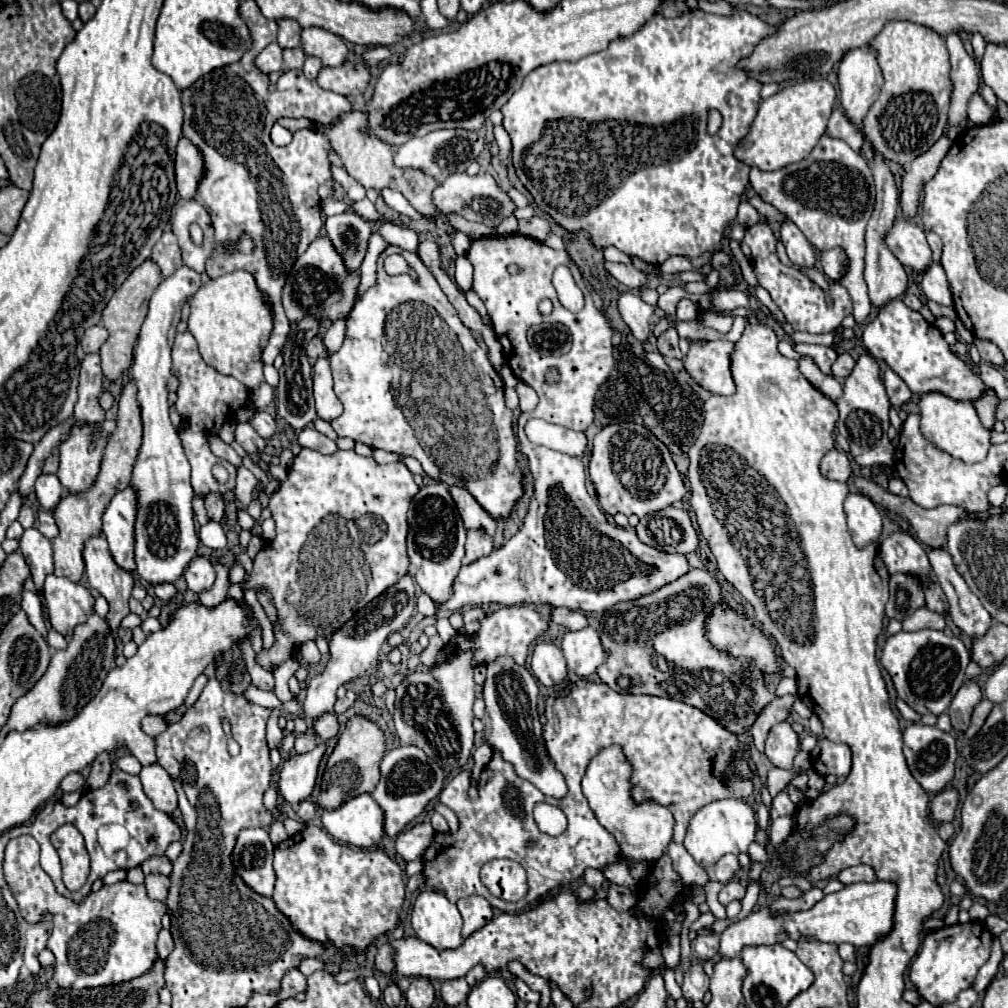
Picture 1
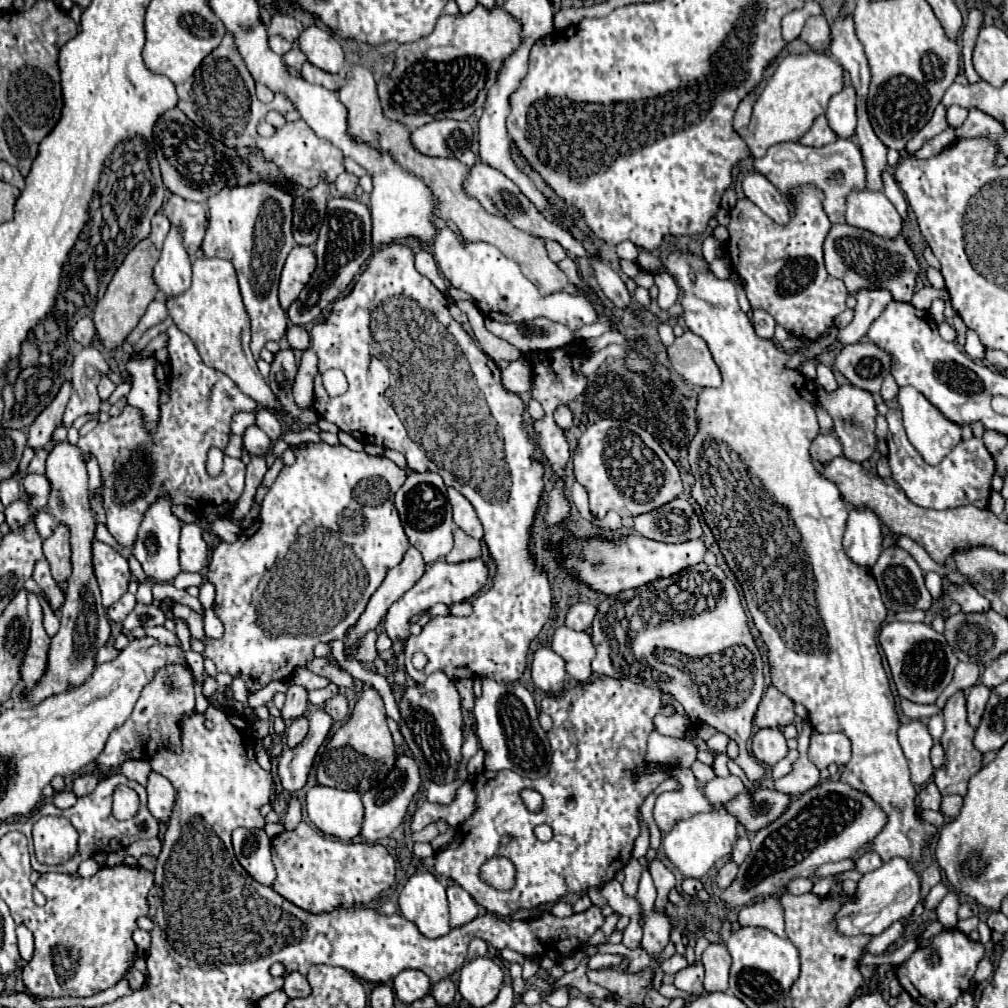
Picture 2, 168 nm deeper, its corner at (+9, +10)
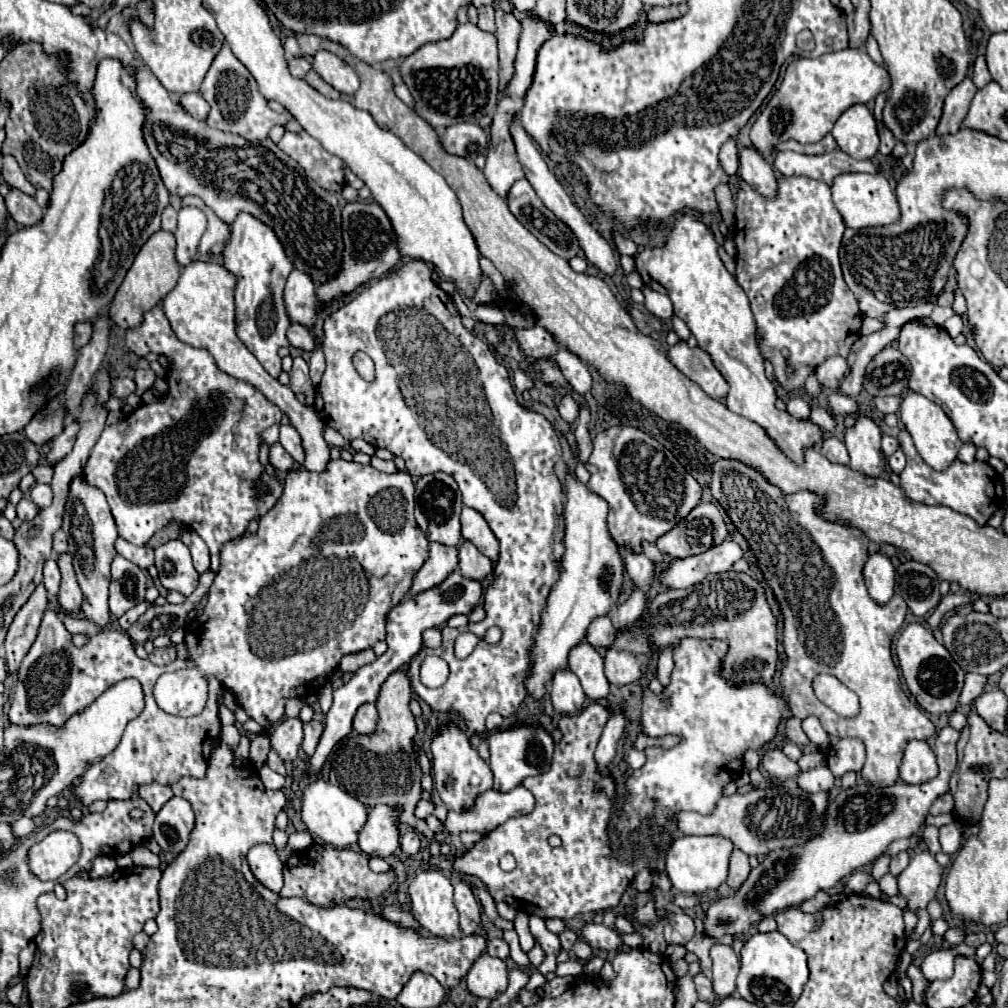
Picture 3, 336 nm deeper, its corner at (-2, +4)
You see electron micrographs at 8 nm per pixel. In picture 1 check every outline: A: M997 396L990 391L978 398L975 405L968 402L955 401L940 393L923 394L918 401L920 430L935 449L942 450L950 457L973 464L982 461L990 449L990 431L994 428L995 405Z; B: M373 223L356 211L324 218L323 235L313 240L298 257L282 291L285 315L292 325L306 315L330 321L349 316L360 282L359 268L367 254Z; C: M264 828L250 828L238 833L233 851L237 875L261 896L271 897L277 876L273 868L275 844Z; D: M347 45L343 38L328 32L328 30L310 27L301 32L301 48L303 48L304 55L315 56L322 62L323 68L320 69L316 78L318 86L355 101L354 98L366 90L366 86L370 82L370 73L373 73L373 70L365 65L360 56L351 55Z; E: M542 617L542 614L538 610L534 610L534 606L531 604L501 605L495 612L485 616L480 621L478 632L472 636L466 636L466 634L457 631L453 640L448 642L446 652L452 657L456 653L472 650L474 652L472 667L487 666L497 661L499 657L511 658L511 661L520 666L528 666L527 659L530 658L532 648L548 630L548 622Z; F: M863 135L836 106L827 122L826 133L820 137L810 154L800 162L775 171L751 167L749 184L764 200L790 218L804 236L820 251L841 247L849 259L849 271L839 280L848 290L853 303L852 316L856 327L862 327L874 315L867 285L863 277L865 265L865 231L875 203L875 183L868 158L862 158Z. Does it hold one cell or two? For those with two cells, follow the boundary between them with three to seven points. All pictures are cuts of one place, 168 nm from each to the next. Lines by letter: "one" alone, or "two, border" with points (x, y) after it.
A: two, border (975, 405), (975, 412), (980, 422), (990, 430)
B: two, border (323, 235), (329, 240), (341, 258), (345, 269), (348, 272), (358, 273)
C: one
D: two, border (350, 54), (340, 65), (323, 67)
E: one
F: two, border (824, 133), (830, 137), (845, 141), (855, 151), (861, 152)

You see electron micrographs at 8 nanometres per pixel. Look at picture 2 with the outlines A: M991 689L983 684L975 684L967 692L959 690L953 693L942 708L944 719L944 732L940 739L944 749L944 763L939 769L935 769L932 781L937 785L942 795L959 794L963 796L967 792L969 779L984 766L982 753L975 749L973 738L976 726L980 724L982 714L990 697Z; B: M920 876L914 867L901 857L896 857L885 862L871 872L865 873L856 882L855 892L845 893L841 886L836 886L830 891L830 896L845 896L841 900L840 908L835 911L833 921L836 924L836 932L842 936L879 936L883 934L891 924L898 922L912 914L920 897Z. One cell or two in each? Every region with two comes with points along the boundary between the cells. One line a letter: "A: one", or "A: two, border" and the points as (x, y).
A: two, border (967, 692), (965, 695), (966, 720), (975, 727)
B: one

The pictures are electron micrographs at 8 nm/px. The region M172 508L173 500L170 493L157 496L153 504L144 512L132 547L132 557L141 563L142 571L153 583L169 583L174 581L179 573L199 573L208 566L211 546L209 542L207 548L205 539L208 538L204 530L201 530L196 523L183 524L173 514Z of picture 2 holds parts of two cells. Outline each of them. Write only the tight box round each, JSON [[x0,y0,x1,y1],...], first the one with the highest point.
[[132,493,183,583],[178,523,211,573]]

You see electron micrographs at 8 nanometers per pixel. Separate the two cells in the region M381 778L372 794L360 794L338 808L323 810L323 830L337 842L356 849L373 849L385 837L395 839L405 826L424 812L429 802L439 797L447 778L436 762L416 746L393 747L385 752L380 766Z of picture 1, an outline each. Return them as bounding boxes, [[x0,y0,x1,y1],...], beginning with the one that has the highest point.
[[372,746,447,839],[321,794,385,849]]

